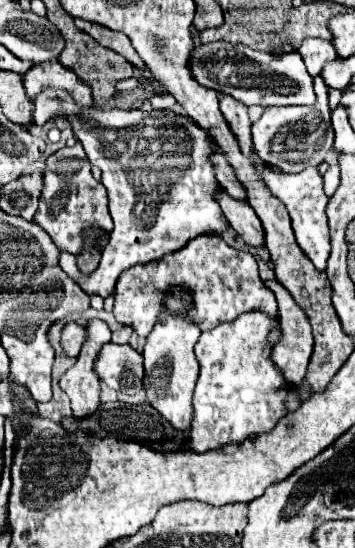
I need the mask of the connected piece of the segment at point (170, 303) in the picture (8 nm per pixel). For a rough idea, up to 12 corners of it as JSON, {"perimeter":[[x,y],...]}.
{"perimeter":[[172,287],[146,337],[144,389],[176,429],[188,429],[200,327],[192,297]]}

